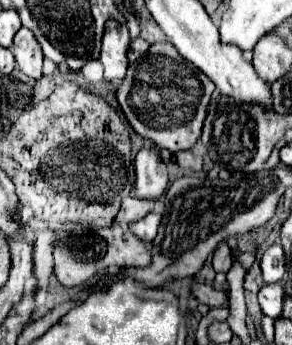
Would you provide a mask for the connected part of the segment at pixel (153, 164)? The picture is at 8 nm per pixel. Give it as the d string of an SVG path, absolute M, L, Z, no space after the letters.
M142 147L134 157L134 173L136 173L136 197L158 201L168 185L166 165L158 157L158 153Z

